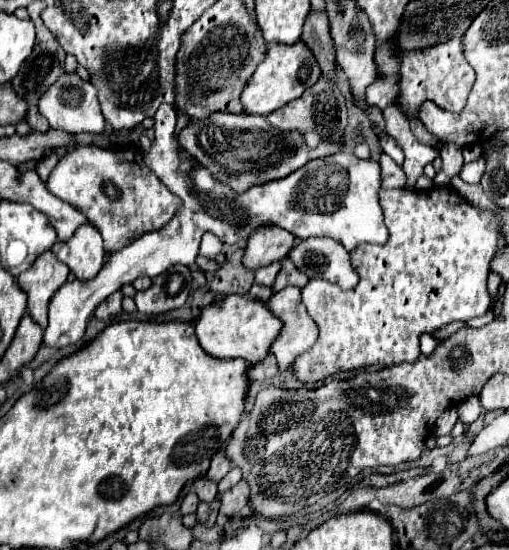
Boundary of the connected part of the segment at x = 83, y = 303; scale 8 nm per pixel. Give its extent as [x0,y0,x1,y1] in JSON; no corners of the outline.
[43,104,389,348]

